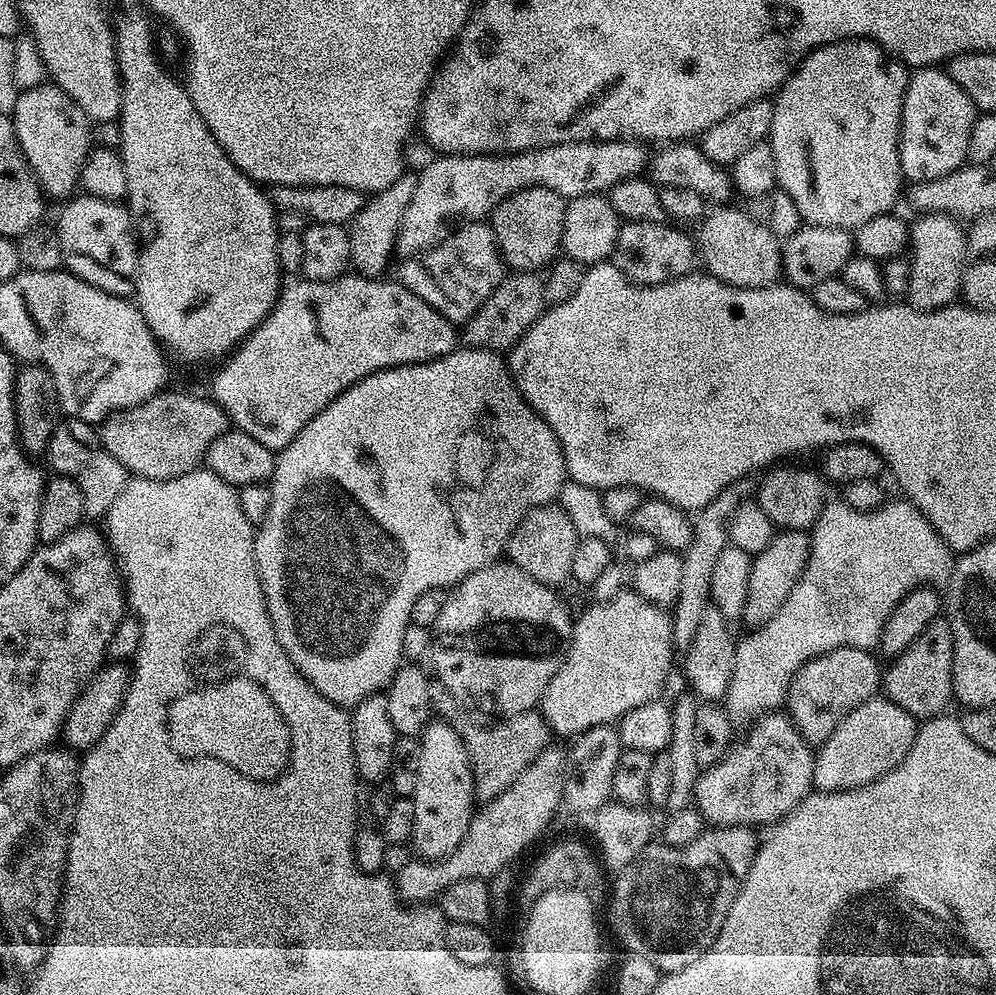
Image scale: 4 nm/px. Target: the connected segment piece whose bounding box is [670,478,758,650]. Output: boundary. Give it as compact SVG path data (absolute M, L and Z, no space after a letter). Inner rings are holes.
M752 478L730 482L730 486L723 488L718 498L714 498L705 508L695 513L692 541L682 553L682 590L678 590L678 598L670 612L670 640L680 650L686 650L694 642L694 634L698 634L698 622L702 622L702 614L709 607L714 566L718 562L718 554L729 547L730 522L734 522L734 510L753 499L757 488L757 481Z

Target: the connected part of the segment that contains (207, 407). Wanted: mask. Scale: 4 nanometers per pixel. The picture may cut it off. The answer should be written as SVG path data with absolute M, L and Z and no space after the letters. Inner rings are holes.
M165 390L133 408L114 412L98 428L103 451L114 454L133 477L169 480L197 471L204 464L210 442L229 431L230 421L223 408L211 398L203 400L188 392Z

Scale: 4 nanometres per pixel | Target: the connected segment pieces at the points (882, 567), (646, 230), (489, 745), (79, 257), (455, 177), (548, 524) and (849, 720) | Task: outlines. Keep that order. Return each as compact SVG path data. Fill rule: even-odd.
M889 499L872 512L854 510L849 504L843 502L837 502L837 504L832 504L832 502L825 503L824 508L820 511L820 517L816 519L815 524L810 529L808 561L798 578L798 582L794 586L794 590L790 590L790 598L786 598L786 602L782 602L782 610L778 610L778 614L774 614L774 618L770 618L770 622L766 622L764 627L749 631L747 633L749 636L743 637L741 635L739 637L736 653L734 654L734 674L730 674L730 686L728 687L726 697L728 715L737 725L744 723L744 725L747 725L749 722L763 716L765 712L779 709L788 699L790 682L796 676L798 669L806 662L810 662L830 650L838 650L839 648L875 649L880 643L882 626L886 626L886 618L890 618L894 606L898 606L898 602L902 602L902 598L906 598L906 594L910 594L915 588L940 586L947 581L954 563L954 553L950 545L936 533L934 526L929 522L927 516L923 516L915 506L908 503L907 499L899 499Z
M629 220L621 223L616 239L616 249L610 257L611 263L622 270L625 278L634 284L665 284L679 276L687 276L693 271L694 240L684 232L679 232L671 223L655 224L649 220Z
M538 710L520 712L489 724L492 724L489 728L475 728L472 724L462 728L464 745L472 763L476 799L480 802L498 798L498 794L509 788L550 744L548 723Z
M76 194L54 221L54 227L64 255L63 267L82 282L106 294L131 297L136 290L138 240L132 233L134 217L123 203L101 196ZM69 203L69 204L68 204Z
M579 140L578 142L562 142L561 144L551 144L545 148L532 148L529 152L510 152L507 154L489 154L487 156L446 156L437 155L436 160L432 160L424 169L418 172L418 187L414 189L414 198L410 198L410 206L406 206L406 214L402 214L402 222L398 226L398 238L396 239L395 255L403 258L405 256L417 256L426 248L433 248L438 242L444 239L460 227L462 224L469 222L480 222L491 213L492 209L497 208L507 196L513 196L516 192L522 191L524 188L545 188L546 190L554 190L554 194L563 196L565 201L573 200L579 196L594 196L597 194L607 193L618 182L622 182L626 178L634 178L641 175L649 167L650 152L647 152L645 145L638 140Z
M559 503L544 504L541 508L532 508L522 517L508 540L506 556L530 574L530 578L549 586L560 586L571 577L577 539L570 514L566 514Z
M887 698L867 700L846 718L842 718L838 730L834 730L834 734L830 734L830 738L826 738L826 742L819 745L816 752L813 785L822 792L841 792L858 786L866 786L870 782L882 778L882 774L894 770L898 766L898 762L902 762L902 758L906 758L906 754L912 751L912 743L917 735L917 717L902 710L902 706L898 706Z

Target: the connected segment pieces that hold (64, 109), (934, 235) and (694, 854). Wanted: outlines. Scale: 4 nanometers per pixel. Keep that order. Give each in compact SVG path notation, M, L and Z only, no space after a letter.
M51 82L36 84L25 92L23 89L17 95L16 105L10 115L22 154L32 167L45 197L71 197L77 191L82 166L90 151L88 116L61 88Z
M929 212L915 217L916 221L910 224L910 286L907 299L913 308L931 310L933 308L947 308L961 295L960 280L964 277L964 242L965 229L959 228L957 221L950 216L944 216L941 212Z
M712 826L702 833L697 840L681 848L675 848L663 842L649 844L642 855L629 868L625 868L623 872L615 877L616 889L612 892L612 924L616 927L616 932L620 935L621 942L624 943L625 949L623 951L633 956L647 958L650 962L654 962L654 966L658 966L661 973L664 974L676 974L682 970L682 966L690 966L690 962L695 962L718 938L718 934L730 914L730 906L734 902L734 898L740 893L740 889L744 887L746 874L752 871L752 863L756 857L756 849L758 847L758 836L756 840L756 835L757 833L753 829L743 826L735 828Z

